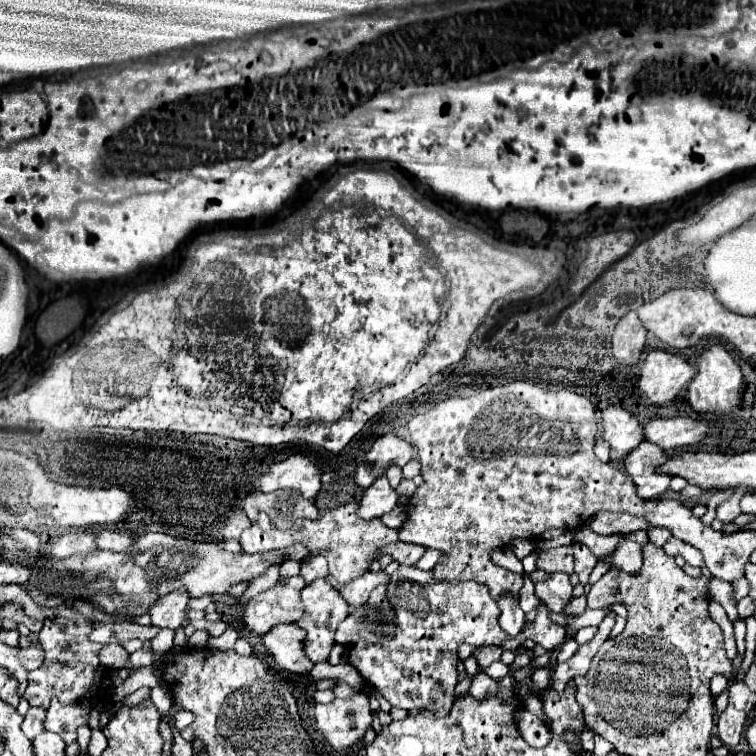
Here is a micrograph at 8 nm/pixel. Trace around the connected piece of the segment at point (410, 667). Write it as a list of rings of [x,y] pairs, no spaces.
[[[400,565],[390,575],[388,601],[394,611],[394,633],[384,635],[376,645],[360,639],[348,649],[348,663],[394,707],[450,711],[458,685],[458,645],[502,645],[508,639],[498,625],[496,601],[484,585],[434,581],[430,569],[422,571],[414,565]]]

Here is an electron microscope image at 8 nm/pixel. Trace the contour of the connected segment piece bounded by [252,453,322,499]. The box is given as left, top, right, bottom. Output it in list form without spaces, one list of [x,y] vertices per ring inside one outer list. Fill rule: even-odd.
[[[300,453],[274,463],[266,473],[262,473],[252,481],[254,491],[292,489],[292,491],[300,491],[306,499],[314,499],[320,487],[322,487],[320,471],[308,457]]]

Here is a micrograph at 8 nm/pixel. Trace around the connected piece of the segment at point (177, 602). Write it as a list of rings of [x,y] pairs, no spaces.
[[[186,589],[172,591],[164,595],[148,613],[152,617],[152,625],[156,627],[168,627],[178,629],[184,621],[184,613],[190,603],[190,593]]]

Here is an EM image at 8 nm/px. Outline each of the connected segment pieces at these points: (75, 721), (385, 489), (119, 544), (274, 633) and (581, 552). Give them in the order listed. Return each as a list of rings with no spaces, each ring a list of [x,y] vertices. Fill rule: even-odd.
[[[54,699],[48,707],[44,727],[46,731],[58,733],[66,745],[76,741],[76,731],[80,725],[88,723],[86,709],[80,705],[62,705],[58,699]]]
[[[382,475],[380,479],[376,479],[362,495],[360,501],[360,517],[362,519],[372,519],[372,517],[382,517],[386,513],[390,513],[396,507],[398,499],[396,499],[396,489],[390,487],[386,475]]]
[[[110,531],[98,533],[96,541],[98,541],[98,547],[102,547],[106,551],[114,551],[114,553],[128,551],[134,545],[132,537],[126,537],[126,535],[120,535],[120,533],[110,533]]]
[[[280,625],[272,627],[262,637],[264,647],[274,655],[276,663],[292,673],[306,673],[312,667],[312,661],[302,651],[302,639],[306,633],[298,625]]]
[[[574,543],[574,571],[580,577],[580,583],[586,585],[590,571],[594,569],[594,565],[598,563],[598,557],[582,543]]]

